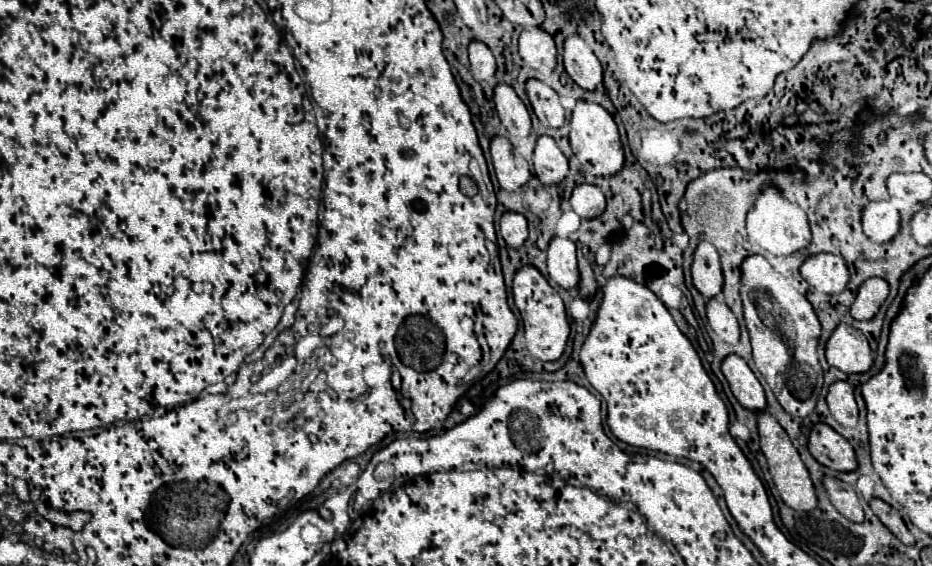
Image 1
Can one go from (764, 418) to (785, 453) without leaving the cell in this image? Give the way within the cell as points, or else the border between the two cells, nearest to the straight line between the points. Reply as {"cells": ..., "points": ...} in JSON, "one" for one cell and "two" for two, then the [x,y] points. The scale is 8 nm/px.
{"cells":"one","points":[[769,442]]}

